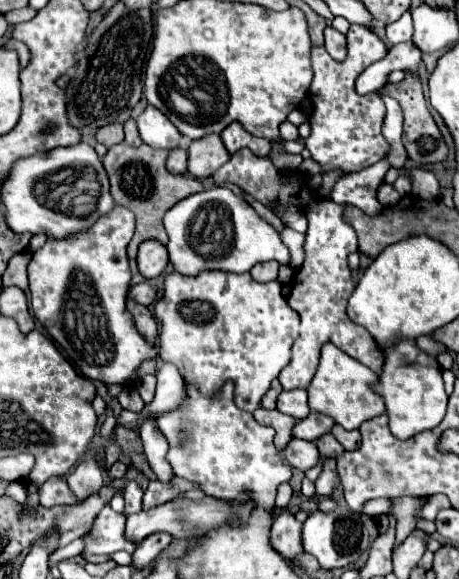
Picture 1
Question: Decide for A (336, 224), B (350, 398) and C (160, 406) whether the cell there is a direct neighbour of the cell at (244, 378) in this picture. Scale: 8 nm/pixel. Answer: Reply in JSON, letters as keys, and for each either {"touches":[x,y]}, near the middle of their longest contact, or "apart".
{"A":{"touches":[297,333]},"B":"apart","C":{"touches":[176,369]}}

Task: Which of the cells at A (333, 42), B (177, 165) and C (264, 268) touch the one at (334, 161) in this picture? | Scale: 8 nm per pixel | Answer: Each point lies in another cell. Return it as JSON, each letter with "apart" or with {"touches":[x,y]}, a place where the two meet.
{"A":{"touches":[337,60]},"B":"apart","C":"apart"}

